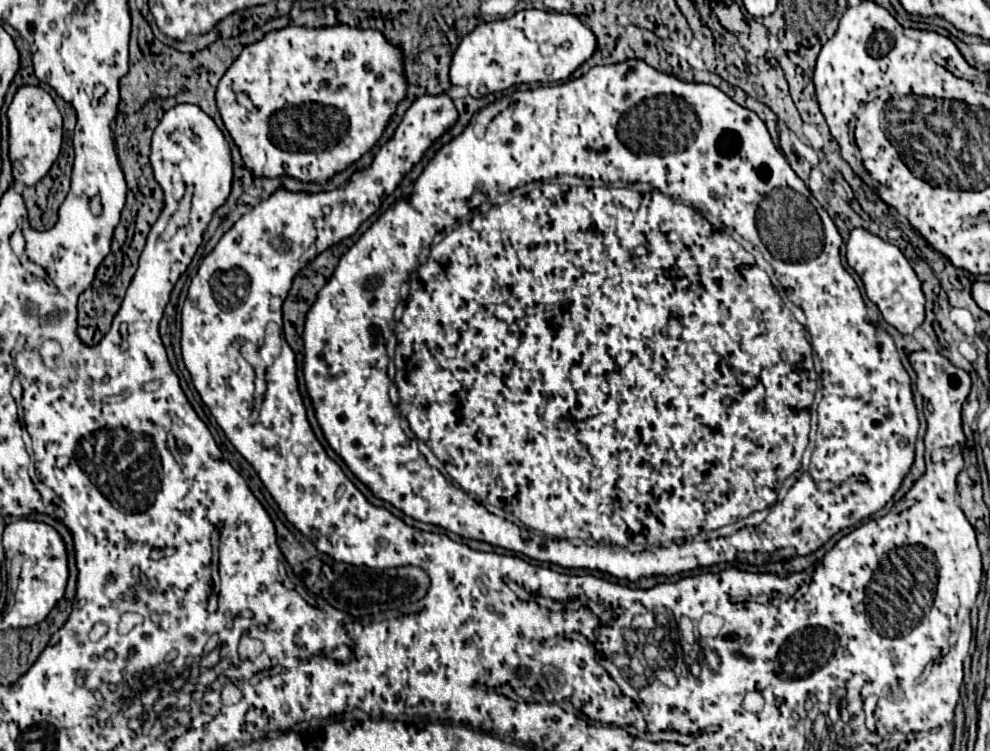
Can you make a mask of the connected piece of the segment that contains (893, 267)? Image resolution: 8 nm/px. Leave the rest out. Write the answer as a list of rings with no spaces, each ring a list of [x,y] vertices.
[[[855,228],[847,240],[847,262],[861,276],[867,298],[877,304],[885,322],[895,326],[901,334],[913,334],[917,326],[925,320],[925,296],[921,282],[901,250],[889,242],[883,242],[879,236]]]

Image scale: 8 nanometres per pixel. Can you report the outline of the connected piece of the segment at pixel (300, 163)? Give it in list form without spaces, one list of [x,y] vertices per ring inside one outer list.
[[[339,22],[339,26],[323,28],[285,26],[243,46],[237,60],[219,80],[215,102],[227,132],[239,146],[243,164],[253,176],[289,176],[301,182],[325,184],[377,144],[405,94],[403,50],[391,46],[379,30],[359,30]]]

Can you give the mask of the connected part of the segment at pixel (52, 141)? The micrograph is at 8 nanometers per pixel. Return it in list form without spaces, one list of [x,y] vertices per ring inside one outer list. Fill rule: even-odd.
[[[21,86],[7,108],[7,120],[9,120],[9,158],[13,178],[23,182],[25,186],[33,186],[49,172],[49,168],[59,156],[63,138],[63,118],[53,98],[43,88]]]

